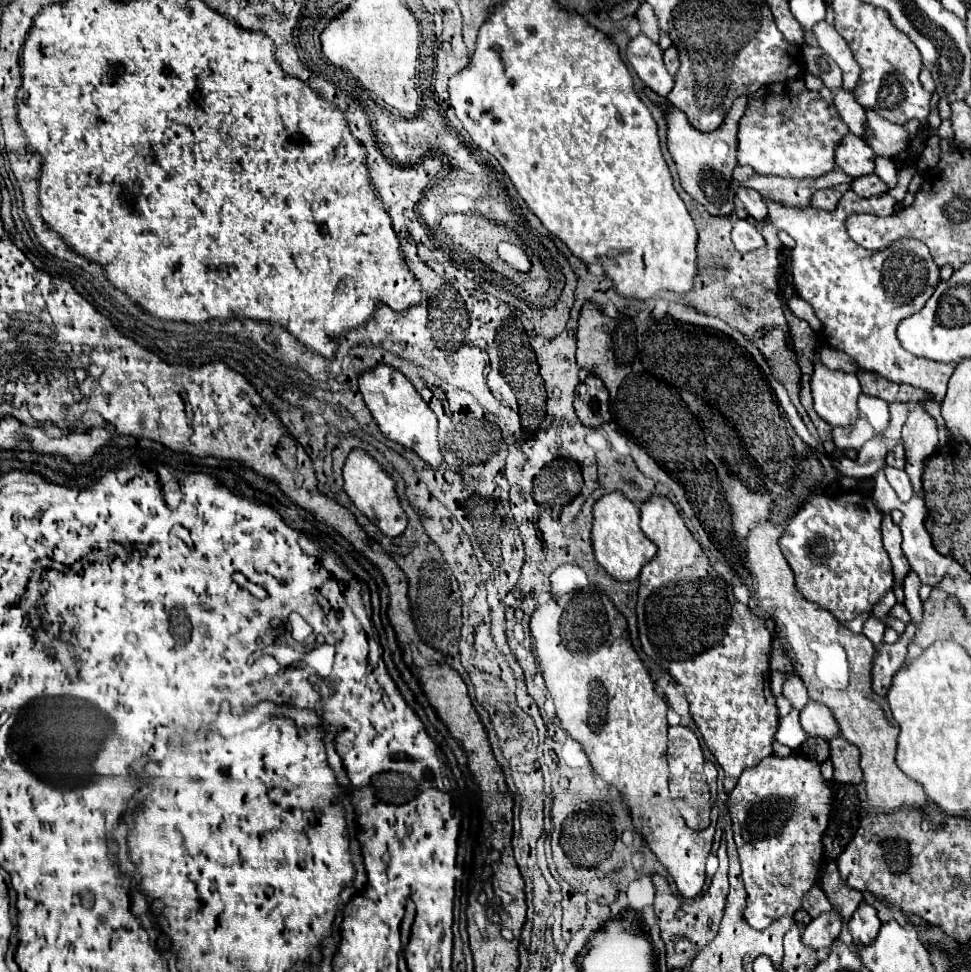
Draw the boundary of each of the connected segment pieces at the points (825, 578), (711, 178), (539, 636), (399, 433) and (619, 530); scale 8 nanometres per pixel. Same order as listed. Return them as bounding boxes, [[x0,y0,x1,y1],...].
[[780,493,894,621],[666,97,748,215],[532,615,712,897],[358,365,442,467],[592,491,656,581]]

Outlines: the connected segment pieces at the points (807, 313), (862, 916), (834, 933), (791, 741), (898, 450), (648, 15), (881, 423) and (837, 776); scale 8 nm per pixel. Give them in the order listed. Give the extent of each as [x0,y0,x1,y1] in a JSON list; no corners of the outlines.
[[788,295,822,331],[848,903,880,945],[802,909,842,955],[776,709,806,751],[886,443,906,469],[636,3,658,39],[860,395,890,437],[830,737,864,785]]

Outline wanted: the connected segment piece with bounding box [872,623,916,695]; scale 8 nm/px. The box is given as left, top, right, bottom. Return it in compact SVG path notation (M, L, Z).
M908 623L904 633L900 635L900 639L894 645L886 647L884 651L880 651L878 657L874 659L872 683L874 683L874 691L878 695L886 695L888 693L896 671L900 671L904 667L904 663L906 663L906 649L912 643L914 633L916 633L916 625Z

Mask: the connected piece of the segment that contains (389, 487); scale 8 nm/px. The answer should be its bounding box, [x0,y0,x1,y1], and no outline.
[344,449,408,537]

